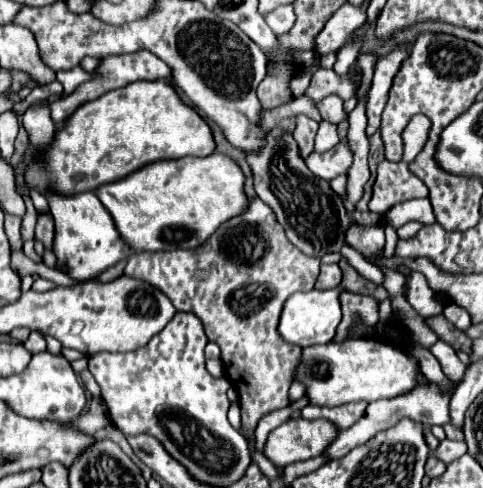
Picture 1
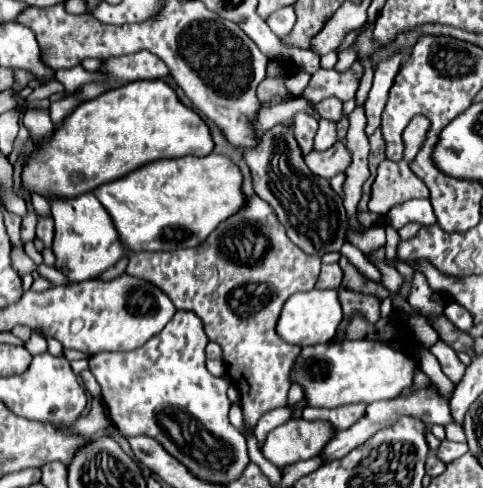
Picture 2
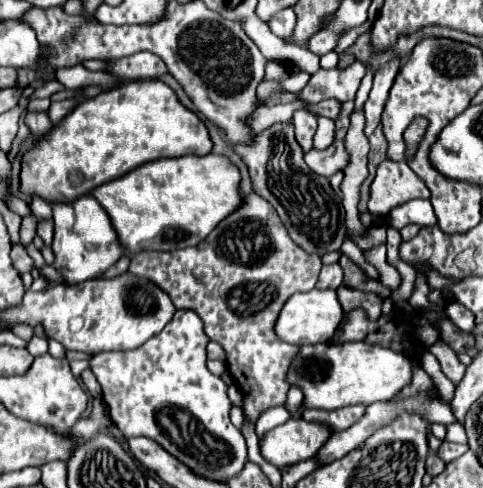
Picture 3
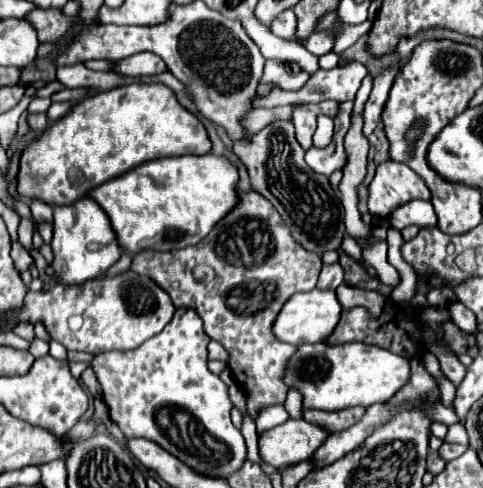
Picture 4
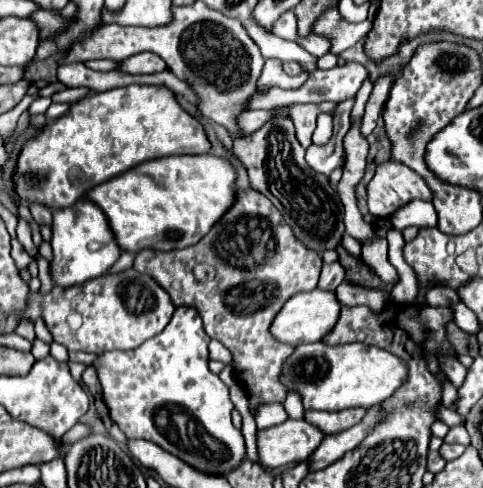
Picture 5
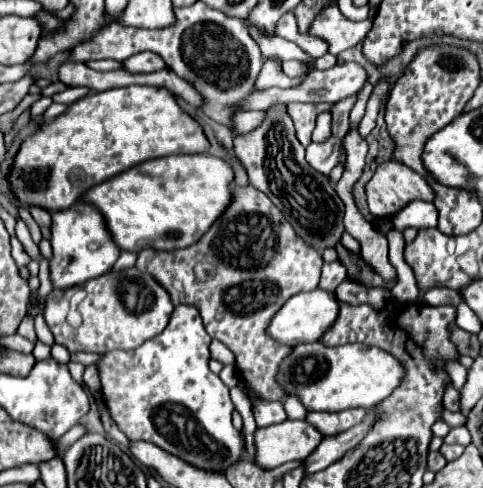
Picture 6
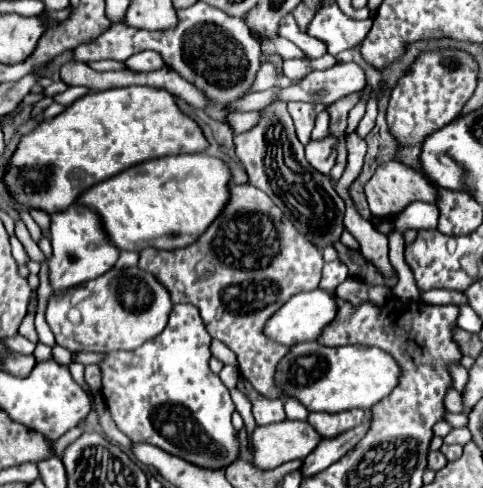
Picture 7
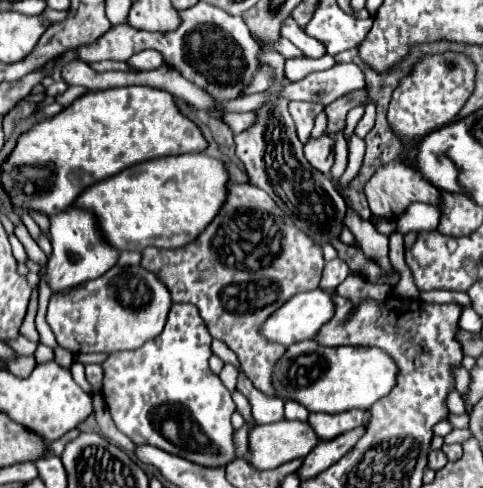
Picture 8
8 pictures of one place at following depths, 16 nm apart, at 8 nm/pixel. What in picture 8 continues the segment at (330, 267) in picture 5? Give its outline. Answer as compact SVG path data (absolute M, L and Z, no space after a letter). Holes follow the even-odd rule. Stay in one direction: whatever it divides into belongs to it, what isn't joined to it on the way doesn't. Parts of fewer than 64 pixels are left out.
M336 258L336 260L332 260L332 262L326 262L320 288L326 290L326 292L330 292L330 290L334 290L338 284L342 284L342 280L344 280L348 274L350 274L350 268L348 268L348 264L344 264L344 260Z

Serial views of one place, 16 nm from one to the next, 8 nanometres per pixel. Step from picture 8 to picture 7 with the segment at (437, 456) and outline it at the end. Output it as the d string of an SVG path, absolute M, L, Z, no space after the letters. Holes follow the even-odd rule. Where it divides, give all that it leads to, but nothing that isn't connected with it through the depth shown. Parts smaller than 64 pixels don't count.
M436 450L436 452L430 452L428 454L428 468L430 470L434 470L434 472L438 472L440 468L444 468L446 466L446 456L440 452L440 450Z

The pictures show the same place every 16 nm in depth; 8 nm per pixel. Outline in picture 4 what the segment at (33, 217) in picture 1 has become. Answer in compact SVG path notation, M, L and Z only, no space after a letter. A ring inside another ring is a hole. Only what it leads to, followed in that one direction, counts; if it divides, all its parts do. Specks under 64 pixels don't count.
M20 220L20 226L18 226L18 242L26 248L26 250L32 250L32 222L30 220Z

